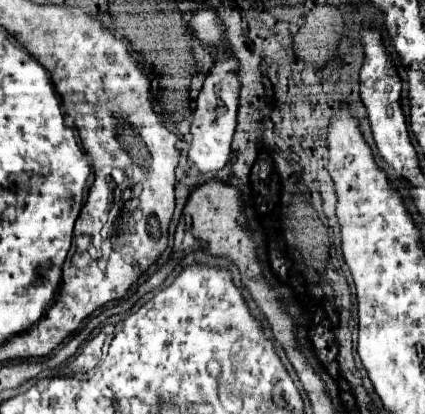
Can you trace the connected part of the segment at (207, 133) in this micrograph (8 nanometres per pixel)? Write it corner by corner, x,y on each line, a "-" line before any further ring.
220,51
216,65
212,67
196,99
196,111
194,111
194,121
190,129
192,143
188,149
188,159
194,163
194,167
200,173
220,171
230,161
230,145
232,145
232,135
236,129
236,109
238,109
238,89
240,89
236,71
238,71
238,61
232,57
226,57
226,53

